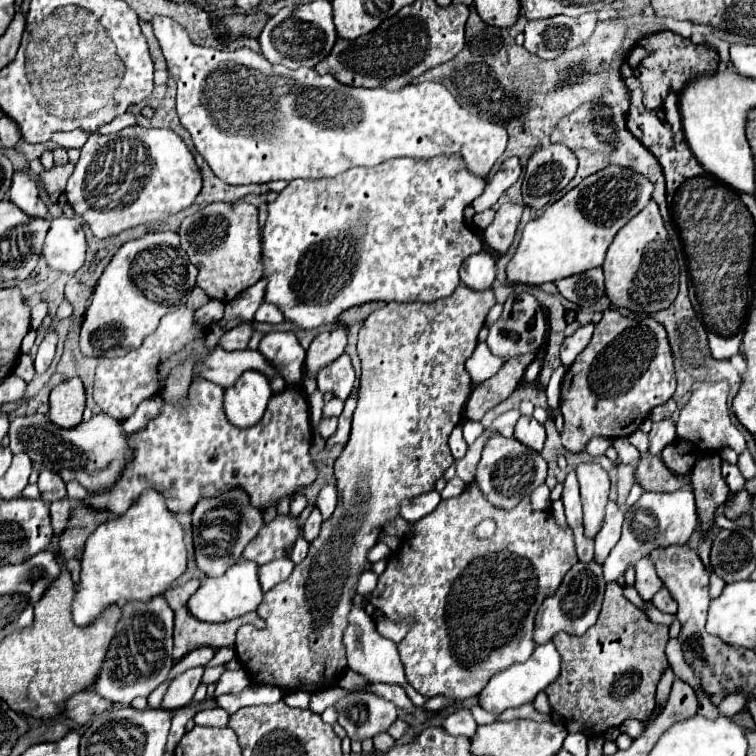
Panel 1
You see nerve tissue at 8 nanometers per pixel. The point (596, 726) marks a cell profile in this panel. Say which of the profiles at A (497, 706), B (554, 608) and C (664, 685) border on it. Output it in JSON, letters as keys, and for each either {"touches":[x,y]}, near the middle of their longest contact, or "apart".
{"A":{"touches":[560,662]},"B":{"touches":[591,626]},"C":{"touches":[658,683]}}

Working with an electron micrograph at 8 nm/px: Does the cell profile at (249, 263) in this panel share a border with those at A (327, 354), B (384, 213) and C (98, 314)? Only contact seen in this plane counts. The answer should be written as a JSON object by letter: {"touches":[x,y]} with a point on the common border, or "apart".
{"A":"apart","B":{"touches":[261,258]},"C":{"touches":[187,256]}}

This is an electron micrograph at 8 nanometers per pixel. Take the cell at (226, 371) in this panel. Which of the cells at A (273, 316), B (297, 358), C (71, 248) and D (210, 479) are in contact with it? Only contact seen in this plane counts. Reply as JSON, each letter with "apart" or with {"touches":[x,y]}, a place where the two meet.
{"A":"apart","B":{"touches":[269,362]},"C":"apart","D":{"touches":[212,382]}}

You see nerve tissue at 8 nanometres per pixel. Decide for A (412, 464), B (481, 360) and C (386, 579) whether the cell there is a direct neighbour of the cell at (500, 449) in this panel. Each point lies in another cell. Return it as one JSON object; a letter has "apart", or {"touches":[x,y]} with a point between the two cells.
{"A":"apart","B":"apart","C":{"touches":[493,502]}}

